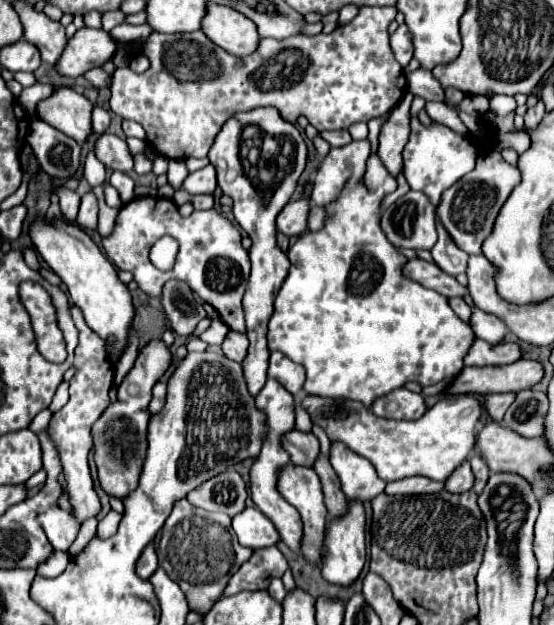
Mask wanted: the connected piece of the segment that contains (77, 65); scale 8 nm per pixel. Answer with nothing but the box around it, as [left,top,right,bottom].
[54,28,114,76]

